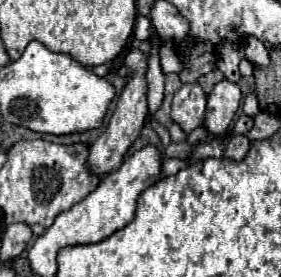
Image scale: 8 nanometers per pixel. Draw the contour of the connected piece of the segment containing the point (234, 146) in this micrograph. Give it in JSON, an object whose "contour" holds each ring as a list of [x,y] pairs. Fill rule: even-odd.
{"contour":[[[234,136],[234,138],[228,142],[228,146],[226,146],[226,150],[224,150],[224,156],[230,158],[230,160],[242,160],[242,158],[248,154],[248,150],[250,150],[250,140],[248,140],[248,136]]]}

